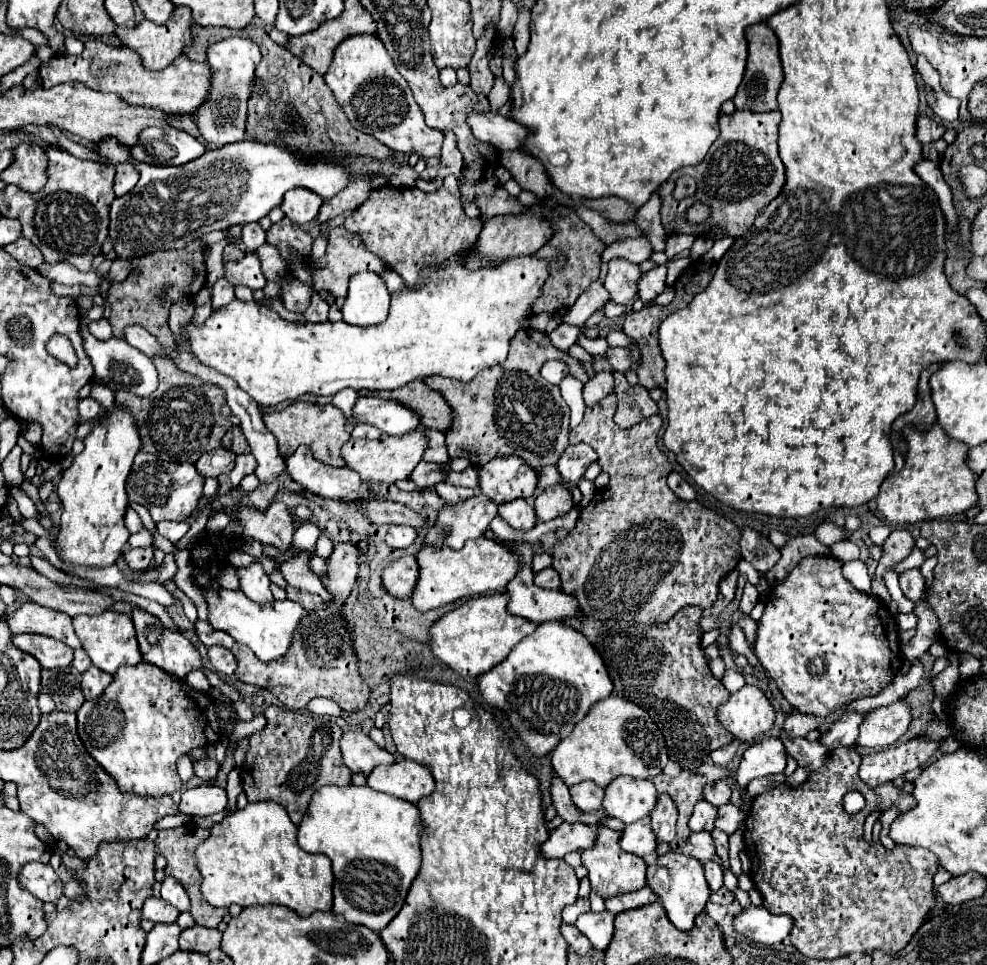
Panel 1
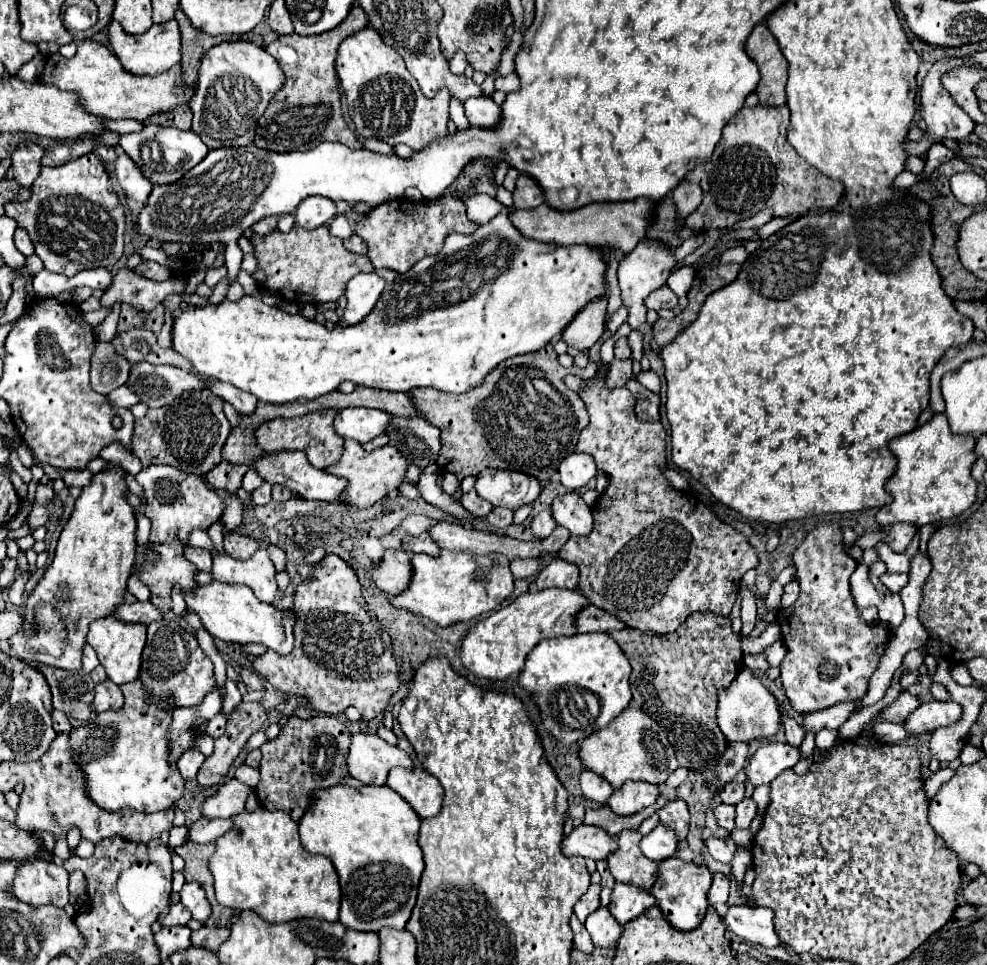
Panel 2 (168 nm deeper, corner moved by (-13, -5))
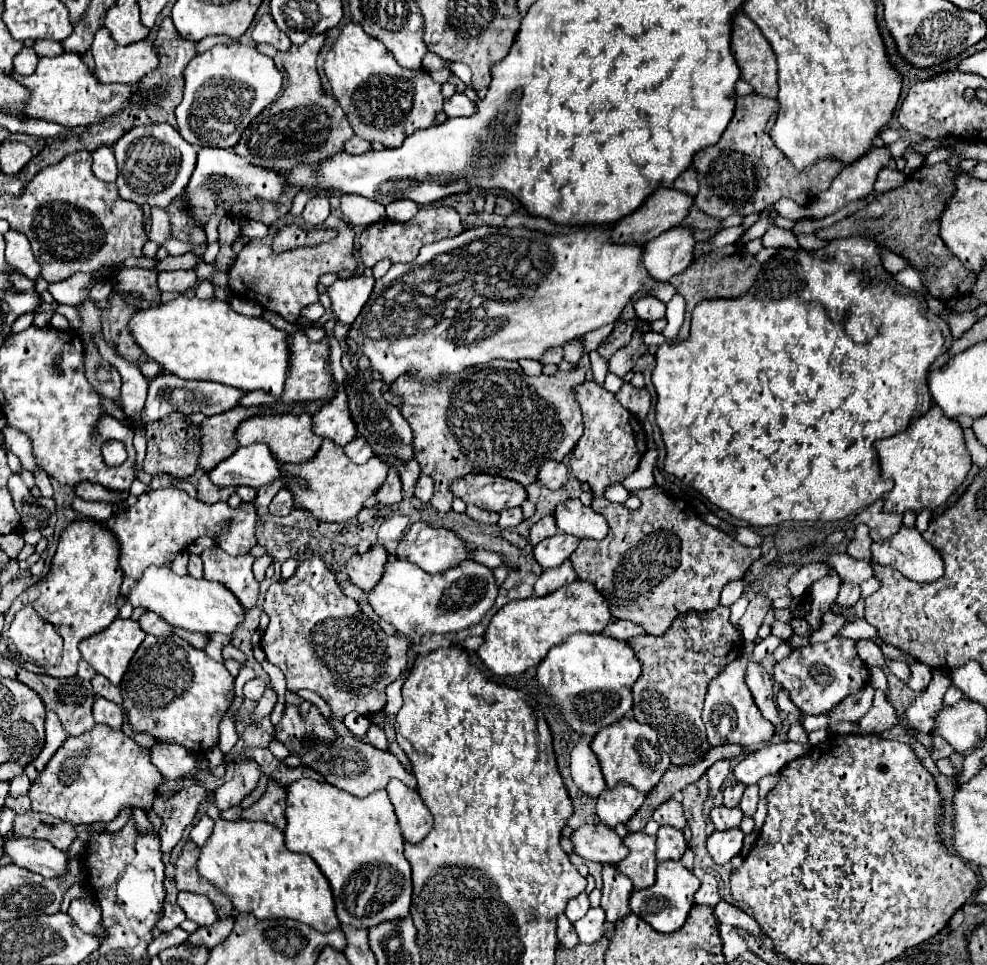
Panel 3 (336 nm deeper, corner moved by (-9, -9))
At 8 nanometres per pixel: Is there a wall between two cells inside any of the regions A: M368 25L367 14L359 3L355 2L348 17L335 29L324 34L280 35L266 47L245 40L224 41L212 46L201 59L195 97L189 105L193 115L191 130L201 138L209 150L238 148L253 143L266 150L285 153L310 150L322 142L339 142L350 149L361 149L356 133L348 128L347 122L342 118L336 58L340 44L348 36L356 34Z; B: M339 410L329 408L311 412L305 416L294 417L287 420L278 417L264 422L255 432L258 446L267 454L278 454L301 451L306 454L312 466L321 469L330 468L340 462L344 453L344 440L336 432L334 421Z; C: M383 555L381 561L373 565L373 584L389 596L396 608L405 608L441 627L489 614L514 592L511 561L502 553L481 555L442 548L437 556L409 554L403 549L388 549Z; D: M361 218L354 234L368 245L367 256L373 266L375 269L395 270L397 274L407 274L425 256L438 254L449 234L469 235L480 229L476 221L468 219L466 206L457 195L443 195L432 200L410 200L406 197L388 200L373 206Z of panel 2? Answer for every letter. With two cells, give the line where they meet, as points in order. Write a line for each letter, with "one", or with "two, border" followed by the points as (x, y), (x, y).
A: two, border (265, 47), (275, 59), (284, 76), (284, 80), (260, 116), (253, 135), (253, 142)
B: one
C: two, border (410, 554), (411, 566), (413, 568), (411, 580), (401, 593), (390, 598)
D: one

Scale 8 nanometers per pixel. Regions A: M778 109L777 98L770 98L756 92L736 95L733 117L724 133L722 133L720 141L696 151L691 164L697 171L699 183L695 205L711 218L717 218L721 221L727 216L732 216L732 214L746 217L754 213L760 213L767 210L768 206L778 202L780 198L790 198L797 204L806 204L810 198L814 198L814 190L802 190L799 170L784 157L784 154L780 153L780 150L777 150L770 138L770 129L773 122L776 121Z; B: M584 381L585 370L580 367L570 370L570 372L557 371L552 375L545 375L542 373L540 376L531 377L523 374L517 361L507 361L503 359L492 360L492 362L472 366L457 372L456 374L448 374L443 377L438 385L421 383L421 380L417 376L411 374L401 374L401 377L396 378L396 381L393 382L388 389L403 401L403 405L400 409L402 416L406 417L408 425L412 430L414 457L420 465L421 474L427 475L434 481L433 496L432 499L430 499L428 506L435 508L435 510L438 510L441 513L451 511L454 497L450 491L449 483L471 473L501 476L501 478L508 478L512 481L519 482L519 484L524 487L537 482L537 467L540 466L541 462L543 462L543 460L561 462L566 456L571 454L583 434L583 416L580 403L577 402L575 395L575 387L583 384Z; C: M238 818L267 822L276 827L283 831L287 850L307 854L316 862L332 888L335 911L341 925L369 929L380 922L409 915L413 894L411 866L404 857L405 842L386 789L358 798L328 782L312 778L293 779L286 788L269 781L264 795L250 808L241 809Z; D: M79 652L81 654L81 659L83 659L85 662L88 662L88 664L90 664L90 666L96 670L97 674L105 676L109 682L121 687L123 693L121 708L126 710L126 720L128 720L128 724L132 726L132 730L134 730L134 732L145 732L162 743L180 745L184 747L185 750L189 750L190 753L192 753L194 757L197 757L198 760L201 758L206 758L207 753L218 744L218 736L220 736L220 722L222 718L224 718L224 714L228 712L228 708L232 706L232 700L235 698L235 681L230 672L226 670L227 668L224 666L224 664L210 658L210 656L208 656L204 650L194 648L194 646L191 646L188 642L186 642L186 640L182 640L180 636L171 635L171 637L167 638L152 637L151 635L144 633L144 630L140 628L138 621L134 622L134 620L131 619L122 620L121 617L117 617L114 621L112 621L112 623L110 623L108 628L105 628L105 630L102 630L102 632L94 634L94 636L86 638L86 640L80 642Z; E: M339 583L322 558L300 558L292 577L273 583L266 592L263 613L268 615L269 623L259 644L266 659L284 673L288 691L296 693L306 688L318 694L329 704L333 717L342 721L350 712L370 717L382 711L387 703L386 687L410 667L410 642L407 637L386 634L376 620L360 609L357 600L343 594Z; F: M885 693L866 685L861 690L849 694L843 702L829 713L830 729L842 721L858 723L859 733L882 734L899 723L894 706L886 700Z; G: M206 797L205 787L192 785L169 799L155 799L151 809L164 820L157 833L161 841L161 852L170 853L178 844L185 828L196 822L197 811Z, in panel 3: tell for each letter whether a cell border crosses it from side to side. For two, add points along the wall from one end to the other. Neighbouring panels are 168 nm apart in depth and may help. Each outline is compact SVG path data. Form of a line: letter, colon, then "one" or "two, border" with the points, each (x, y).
A: one
B: one
C: two, border (286, 788), (283, 808), (283, 816), (285, 818), (283, 831)
D: two, border (147, 635), (128, 662), (120, 680), (120, 685)
E: one
F: two, border (875, 690), (871, 708), (858, 722)
G: one

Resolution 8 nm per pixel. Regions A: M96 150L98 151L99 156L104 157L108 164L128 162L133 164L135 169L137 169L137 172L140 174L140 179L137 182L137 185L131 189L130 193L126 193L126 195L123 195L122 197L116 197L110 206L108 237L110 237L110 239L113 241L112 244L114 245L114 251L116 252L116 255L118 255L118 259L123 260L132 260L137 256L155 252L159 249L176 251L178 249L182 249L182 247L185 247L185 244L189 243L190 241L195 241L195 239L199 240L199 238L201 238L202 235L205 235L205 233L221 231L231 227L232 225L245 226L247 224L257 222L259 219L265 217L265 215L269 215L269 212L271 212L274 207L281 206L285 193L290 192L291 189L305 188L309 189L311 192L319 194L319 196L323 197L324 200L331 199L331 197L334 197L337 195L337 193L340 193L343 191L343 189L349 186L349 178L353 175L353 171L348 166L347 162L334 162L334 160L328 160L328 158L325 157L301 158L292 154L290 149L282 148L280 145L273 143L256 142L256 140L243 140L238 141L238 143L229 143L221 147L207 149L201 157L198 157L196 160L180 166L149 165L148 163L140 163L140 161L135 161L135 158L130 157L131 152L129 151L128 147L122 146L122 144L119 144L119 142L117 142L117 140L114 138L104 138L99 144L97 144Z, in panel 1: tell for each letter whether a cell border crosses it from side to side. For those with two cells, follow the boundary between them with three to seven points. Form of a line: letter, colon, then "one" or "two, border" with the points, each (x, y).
A: one

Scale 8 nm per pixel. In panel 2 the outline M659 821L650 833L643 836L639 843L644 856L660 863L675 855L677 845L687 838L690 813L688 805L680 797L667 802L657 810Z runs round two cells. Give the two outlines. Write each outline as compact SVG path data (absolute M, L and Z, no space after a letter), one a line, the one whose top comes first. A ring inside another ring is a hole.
M678 797L673 802L667 802L664 807L657 810L657 813L660 823L672 828L679 842L687 838L690 813L684 800Z
M658 821L657 826L646 836L643 836L639 847L644 856L653 862L660 863L675 855L678 843L679 840L677 840L674 830Z

